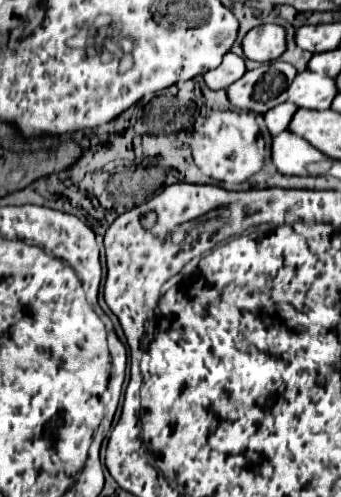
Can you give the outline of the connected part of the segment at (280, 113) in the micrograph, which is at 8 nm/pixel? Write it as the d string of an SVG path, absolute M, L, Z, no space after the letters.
M283 102L279 106L275 106L275 110L267 110L267 114L263 114L263 120L265 120L265 126L269 130L271 136L287 130L287 124L291 122L293 114L295 114L295 104L291 102Z

